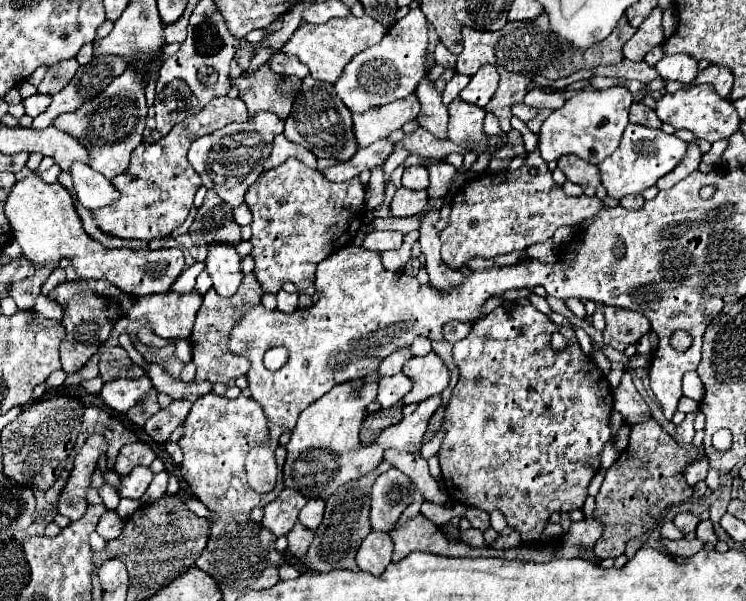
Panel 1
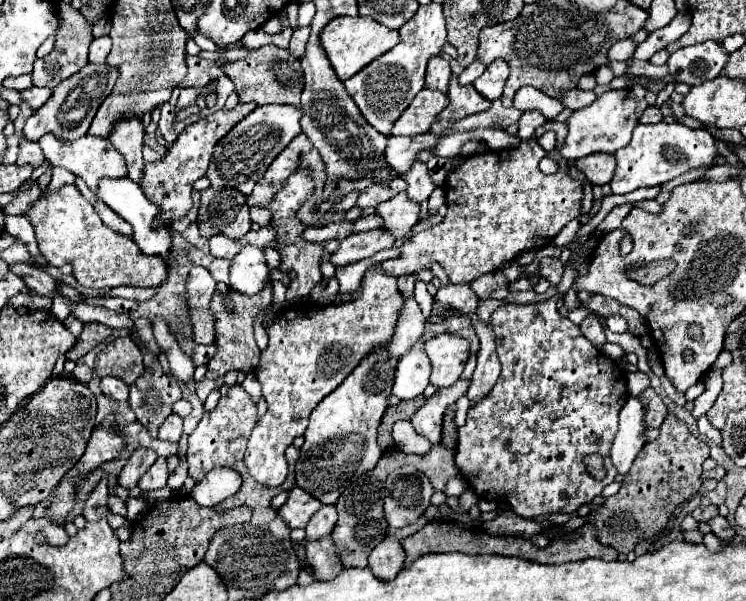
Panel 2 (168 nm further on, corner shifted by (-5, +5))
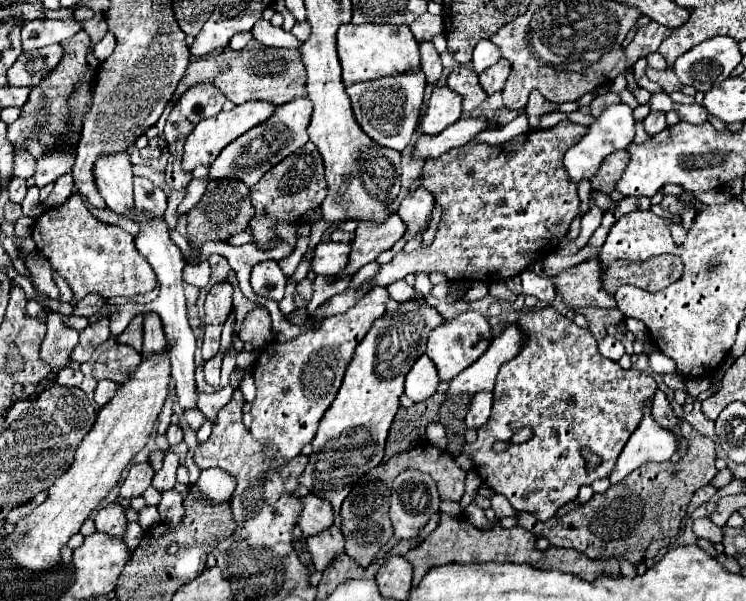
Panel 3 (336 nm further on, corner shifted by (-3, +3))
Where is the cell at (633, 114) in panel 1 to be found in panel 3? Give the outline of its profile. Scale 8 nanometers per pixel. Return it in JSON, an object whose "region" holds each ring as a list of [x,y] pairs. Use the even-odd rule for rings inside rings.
{"region":[[[652,111],[652,113],[644,119],[644,129],[646,129],[650,135],[666,129],[666,115],[664,115],[662,111]]]}

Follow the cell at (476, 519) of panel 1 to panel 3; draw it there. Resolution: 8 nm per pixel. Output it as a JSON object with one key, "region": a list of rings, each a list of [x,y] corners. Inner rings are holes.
{"region":[[[684,419],[678,421],[682,437],[688,441],[688,453],[672,463],[646,463],[632,471],[622,483],[610,485],[606,493],[594,493],[594,497],[564,517],[552,517],[548,521],[536,521],[530,513],[516,515],[520,527],[526,527],[536,537],[546,537],[554,547],[574,547],[590,559],[628,559],[638,563],[644,557],[646,547],[654,539],[676,537],[680,521],[686,515],[686,507],[696,489],[708,485],[716,475],[716,453],[710,437],[700,435]]]}

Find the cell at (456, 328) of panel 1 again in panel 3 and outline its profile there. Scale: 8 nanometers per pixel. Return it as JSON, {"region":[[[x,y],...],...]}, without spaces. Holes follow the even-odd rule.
{"region":[[[424,353],[416,359],[416,363],[412,365],[412,369],[406,375],[406,387],[404,387],[404,395],[410,397],[412,401],[424,401],[430,395],[436,393],[440,379],[436,373],[434,363],[428,359]]]}

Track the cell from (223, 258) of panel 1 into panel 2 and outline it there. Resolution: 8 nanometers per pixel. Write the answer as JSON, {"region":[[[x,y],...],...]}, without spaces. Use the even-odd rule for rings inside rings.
{"region":[[[246,245],[232,259],[230,283],[236,291],[244,295],[256,295],[260,293],[260,289],[264,289],[264,285],[270,283],[270,269],[266,265],[266,257],[260,247]]]}

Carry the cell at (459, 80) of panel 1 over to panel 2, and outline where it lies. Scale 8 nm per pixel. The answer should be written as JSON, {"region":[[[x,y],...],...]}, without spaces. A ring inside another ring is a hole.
{"region":[[[474,59],[474,61],[462,71],[462,75],[460,75],[460,85],[470,85],[470,83],[474,83],[484,71],[486,71],[486,65],[484,65],[480,59]]]}

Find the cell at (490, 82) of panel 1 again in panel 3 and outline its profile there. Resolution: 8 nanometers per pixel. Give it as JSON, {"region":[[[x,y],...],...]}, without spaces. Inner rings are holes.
{"region":[[[500,59],[496,65],[492,65],[492,67],[488,67],[486,71],[482,71],[482,73],[478,75],[478,79],[480,79],[482,89],[484,89],[488,95],[494,95],[494,93],[502,91],[508,75],[510,75],[510,63],[508,63],[506,59]]]}

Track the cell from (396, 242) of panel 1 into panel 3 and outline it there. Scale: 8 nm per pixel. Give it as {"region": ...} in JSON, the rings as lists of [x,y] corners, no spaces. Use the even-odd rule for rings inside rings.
{"region":[[[322,241],[316,245],[312,267],[318,275],[338,275],[340,271],[344,271],[348,259],[350,259],[350,243]]]}

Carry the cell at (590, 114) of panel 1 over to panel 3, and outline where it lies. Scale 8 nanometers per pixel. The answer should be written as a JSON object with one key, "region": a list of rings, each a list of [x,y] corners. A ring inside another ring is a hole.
{"region":[[[616,103],[606,107],[590,125],[586,135],[566,151],[564,155],[564,167],[568,171],[568,177],[572,181],[580,181],[580,179],[590,179],[596,169],[600,167],[602,159],[618,149],[626,149],[634,139],[634,117],[632,117],[632,109],[626,103]]]}

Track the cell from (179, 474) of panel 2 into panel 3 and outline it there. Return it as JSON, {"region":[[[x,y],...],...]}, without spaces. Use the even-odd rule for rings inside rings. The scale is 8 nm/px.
{"region":[[[176,489],[164,491],[162,493],[162,501],[158,505],[158,511],[160,511],[162,521],[166,521],[166,523],[180,523],[182,515],[184,515],[182,495]]]}

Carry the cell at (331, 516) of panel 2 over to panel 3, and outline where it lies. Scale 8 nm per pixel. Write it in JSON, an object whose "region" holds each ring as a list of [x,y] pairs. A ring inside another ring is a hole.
{"region":[[[332,525],[326,531],[320,531],[318,535],[308,537],[306,543],[308,543],[308,551],[312,555],[312,563],[318,571],[326,569],[328,563],[334,559],[334,555],[344,551],[344,537],[336,525]]]}

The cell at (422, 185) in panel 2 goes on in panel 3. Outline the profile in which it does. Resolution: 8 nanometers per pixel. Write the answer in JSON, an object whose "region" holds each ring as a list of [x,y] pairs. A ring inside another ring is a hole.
{"region":[[[418,187],[416,191],[408,193],[402,199],[398,215],[406,223],[406,233],[404,233],[406,241],[424,229],[424,225],[430,221],[432,207],[434,207],[434,197],[424,187]]]}

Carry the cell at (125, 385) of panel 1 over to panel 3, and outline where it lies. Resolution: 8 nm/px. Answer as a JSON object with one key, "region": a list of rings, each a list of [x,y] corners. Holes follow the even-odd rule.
{"region":[[[98,381],[96,393],[94,393],[94,401],[102,407],[102,405],[106,405],[118,391],[120,391],[120,385],[118,385],[118,383],[114,383],[114,381]]]}

